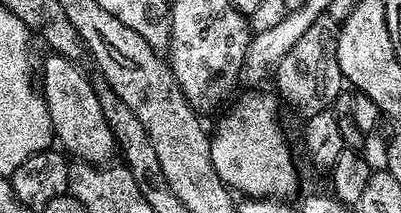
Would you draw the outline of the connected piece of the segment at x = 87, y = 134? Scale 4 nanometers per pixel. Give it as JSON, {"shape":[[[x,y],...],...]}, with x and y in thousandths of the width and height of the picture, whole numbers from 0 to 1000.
{"shape":[[[120,258],[110,286],[110,347],[102,362],[97,347],[95,362],[95,399],[105,423],[115,502],[125,521],[125,577],[137,657],[152,662],[162,681],[157,695],[172,723],[190,718],[180,728],[202,756],[269,765],[282,751],[292,714],[289,657],[254,540],[244,446],[229,423],[229,380],[209,366],[200,315],[170,268]]]}

